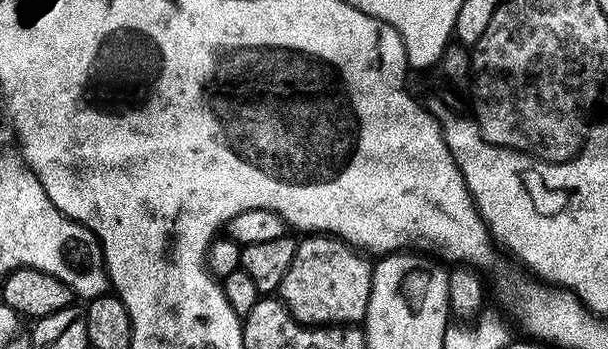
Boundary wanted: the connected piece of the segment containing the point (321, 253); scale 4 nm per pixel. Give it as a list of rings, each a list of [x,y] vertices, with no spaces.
[[[307,236],[295,247],[295,259],[277,294],[303,326],[355,326],[367,314],[373,286],[373,262],[356,247],[330,236]]]

